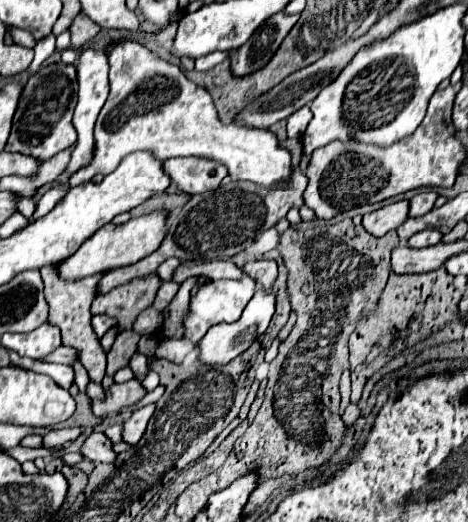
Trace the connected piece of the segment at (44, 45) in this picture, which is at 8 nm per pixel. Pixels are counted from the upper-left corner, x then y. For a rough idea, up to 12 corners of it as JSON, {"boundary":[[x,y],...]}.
{"boundary":[[53,34],[36,42],[28,68],[37,72],[56,48]]}

